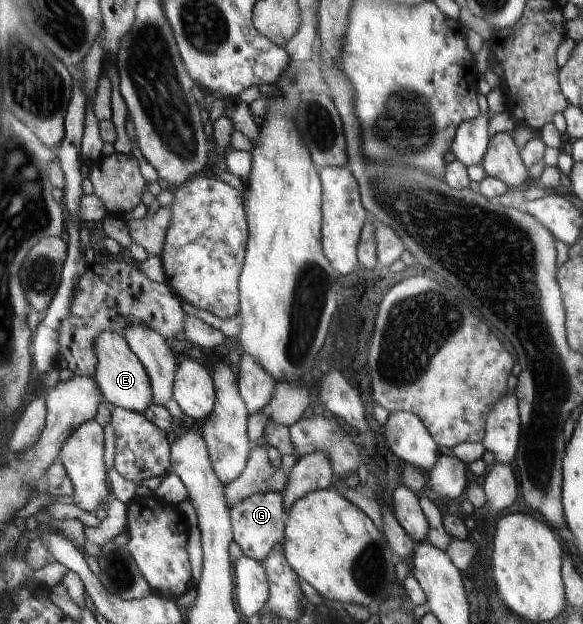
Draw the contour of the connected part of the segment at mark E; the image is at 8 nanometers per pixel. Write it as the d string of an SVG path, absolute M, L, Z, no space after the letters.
M104 331L94 339L93 345L97 358L94 376L101 396L116 407L144 414L153 404L152 382L145 365L134 354L127 340L121 334Z

